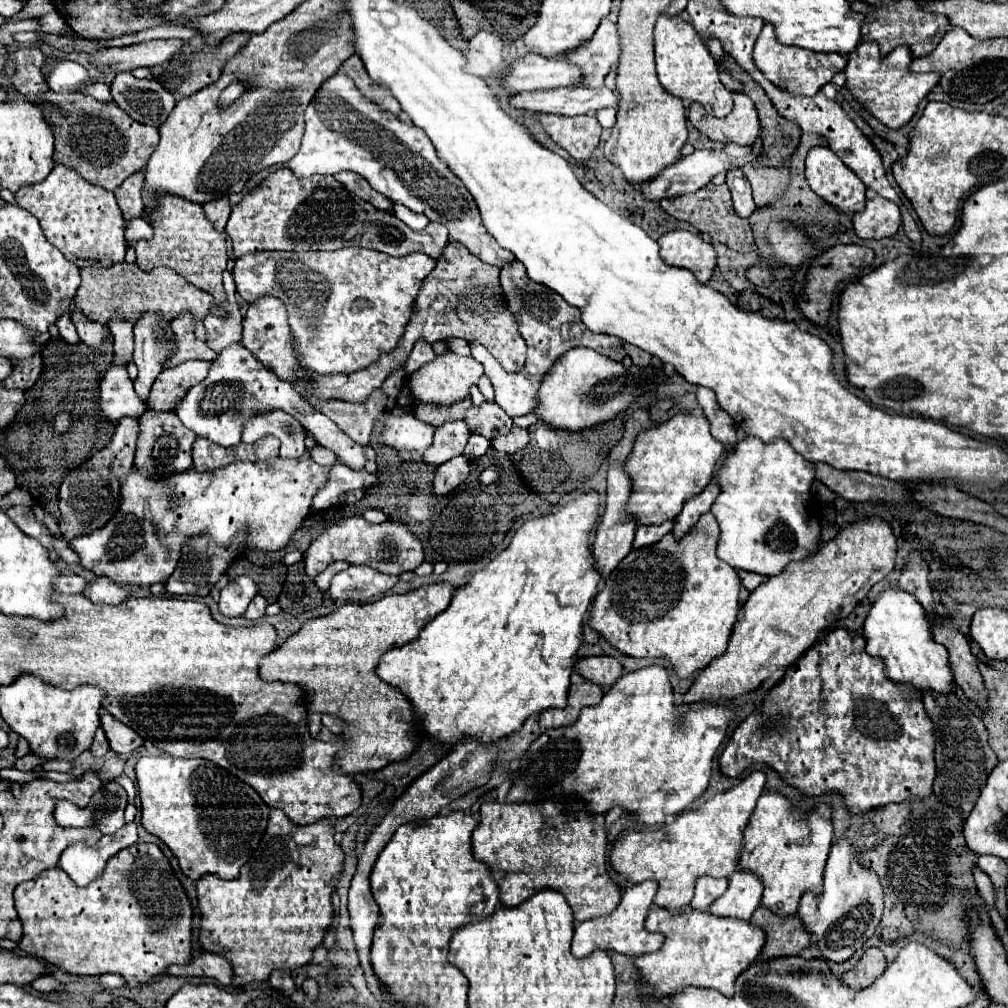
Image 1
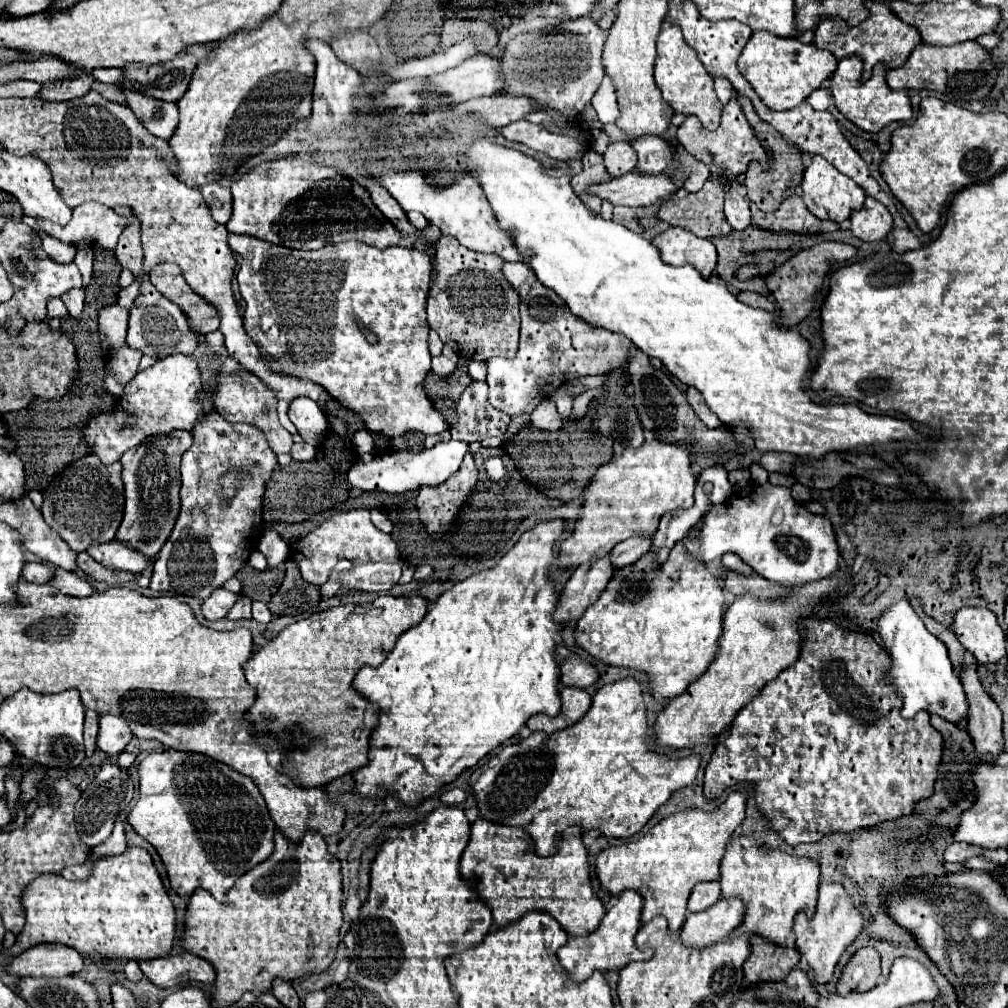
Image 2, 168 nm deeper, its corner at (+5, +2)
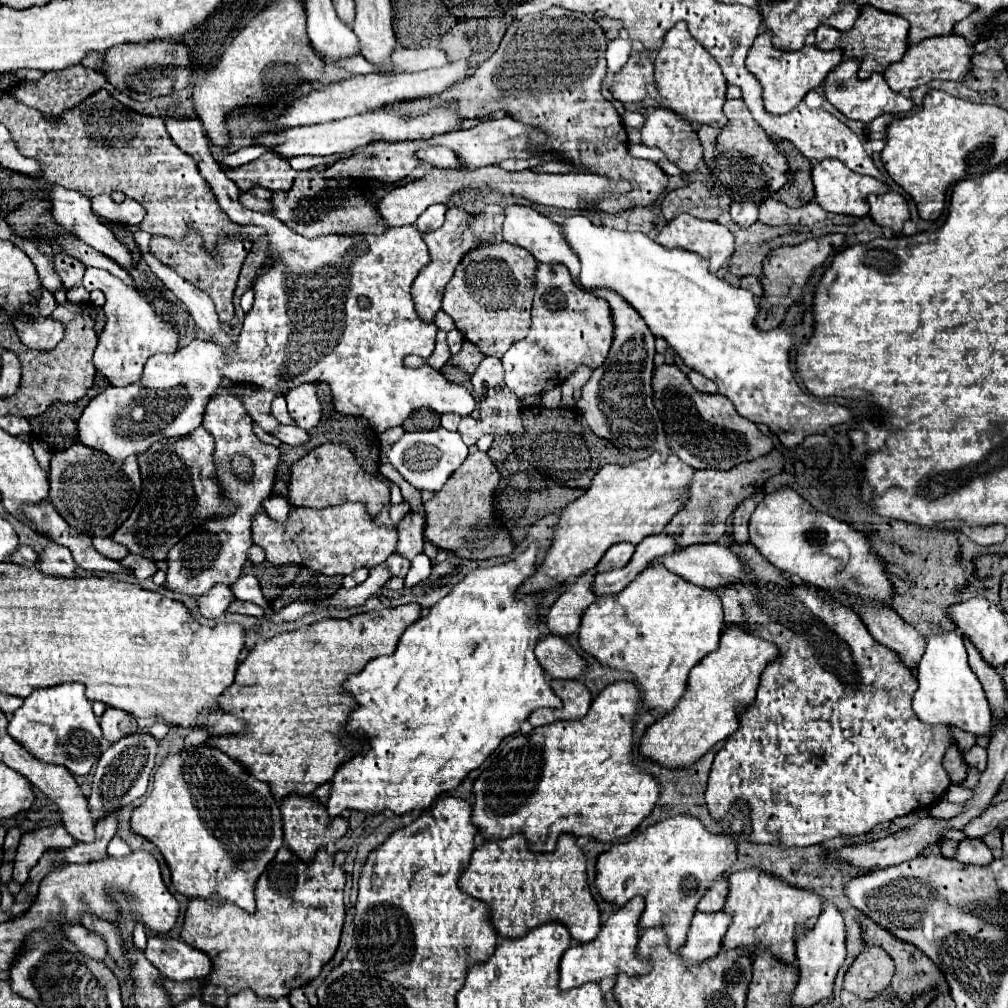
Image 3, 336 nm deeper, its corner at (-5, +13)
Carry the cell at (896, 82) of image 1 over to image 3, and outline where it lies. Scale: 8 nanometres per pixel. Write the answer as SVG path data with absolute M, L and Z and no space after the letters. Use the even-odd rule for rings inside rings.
M846 58L842 60L840 66L836 66L824 82L824 96L832 106L836 106L848 120L858 120L858 122L870 122L876 116L882 114L896 114L896 112L910 112L912 110L912 100L900 92L894 92L882 74L874 72L868 80L858 78L858 68L860 62Z

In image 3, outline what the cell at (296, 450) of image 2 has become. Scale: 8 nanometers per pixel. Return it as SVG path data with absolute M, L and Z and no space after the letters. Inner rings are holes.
M280 426L274 436L290 446L300 446L300 444L308 442L308 438L310 438L310 434L298 426Z

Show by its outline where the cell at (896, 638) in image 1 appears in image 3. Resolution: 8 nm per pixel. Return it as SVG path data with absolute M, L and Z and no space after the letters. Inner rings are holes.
M942 630L940 634L930 632L924 638L926 648L916 666L916 678L920 686L912 698L912 708L916 716L926 724L948 724L958 726L976 736L988 736L992 728L990 704L986 700L982 684L968 666L962 634L956 630Z

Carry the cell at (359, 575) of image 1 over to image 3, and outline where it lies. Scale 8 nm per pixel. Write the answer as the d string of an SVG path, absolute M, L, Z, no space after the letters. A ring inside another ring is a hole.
M394 552L394 554L388 556L388 560L386 560L386 568L388 568L390 576L400 576L400 578L404 578L406 572L408 572L408 568L410 568L410 560Z

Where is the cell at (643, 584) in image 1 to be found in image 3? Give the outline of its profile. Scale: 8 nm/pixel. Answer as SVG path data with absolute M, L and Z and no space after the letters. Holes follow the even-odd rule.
M648 566L622 592L612 596L600 596L584 610L578 638L582 650L598 658L604 666L630 670L642 686L644 702L648 708L670 712L682 698L682 692L686 692L688 672L694 668L696 662L700 662L704 656L718 648L722 628L722 602L714 590L690 584L688 580L668 572L664 566Z

